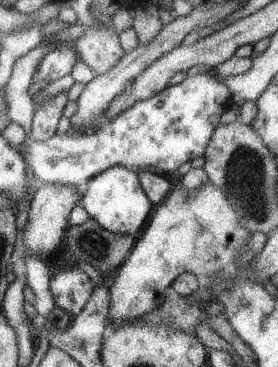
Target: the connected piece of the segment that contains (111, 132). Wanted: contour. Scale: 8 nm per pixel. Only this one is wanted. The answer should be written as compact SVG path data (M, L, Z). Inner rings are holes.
M204 72L188 76L177 85L166 86L148 99L138 100L111 122L89 134L76 137L56 134L43 142L27 137L22 145L16 147L21 151L21 156L26 163L33 169L33 174L39 179L40 184L72 184L81 187L93 176L114 166L122 166L136 172L156 169L168 175L168 173L174 173L180 165L205 154L214 130L221 124L220 116L234 103L231 99L227 83L220 81L214 74Z

